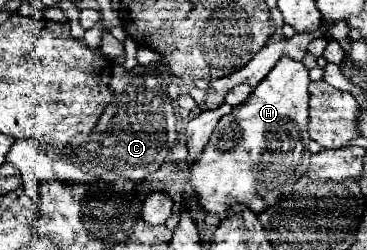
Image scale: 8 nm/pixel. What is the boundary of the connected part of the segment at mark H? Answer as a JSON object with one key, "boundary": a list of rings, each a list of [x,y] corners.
{"boundary":[[[281,59],[271,73],[255,87],[251,93],[251,99],[243,103],[243,107],[235,107],[233,113],[225,115],[209,143],[205,145],[201,157],[197,157],[191,163],[191,187],[203,205],[205,211],[217,215],[219,219],[227,217],[227,209],[233,203],[245,203],[251,207],[251,211],[261,213],[267,207],[275,205],[279,197],[287,191],[293,189],[295,181],[301,179],[309,167],[309,133],[307,133],[307,123],[309,123],[309,71],[303,63],[295,63],[293,59]]]}

